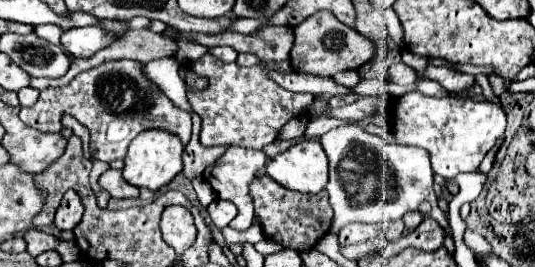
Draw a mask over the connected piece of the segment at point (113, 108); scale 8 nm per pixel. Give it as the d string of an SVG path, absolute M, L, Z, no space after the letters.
M114 60L104 62L92 70L78 74L68 86L44 88L40 98L30 108L20 110L20 120L40 132L59 133L64 114L74 116L92 134L92 158L110 162L124 158L128 144L142 130L162 128L176 134L182 144L190 142L192 118L188 112L174 106L144 74L142 64L136 60Z

